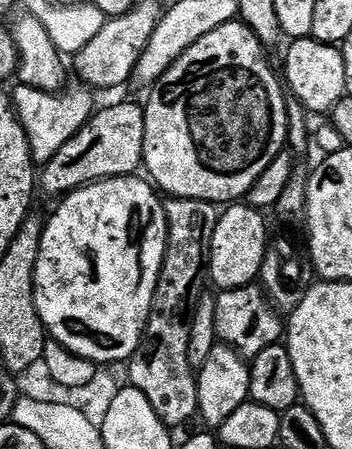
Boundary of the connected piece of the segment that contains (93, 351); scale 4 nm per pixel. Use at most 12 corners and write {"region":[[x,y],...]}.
{"region":[[144,177],[65,194],[36,308],[97,365],[131,360],[168,252]]}

